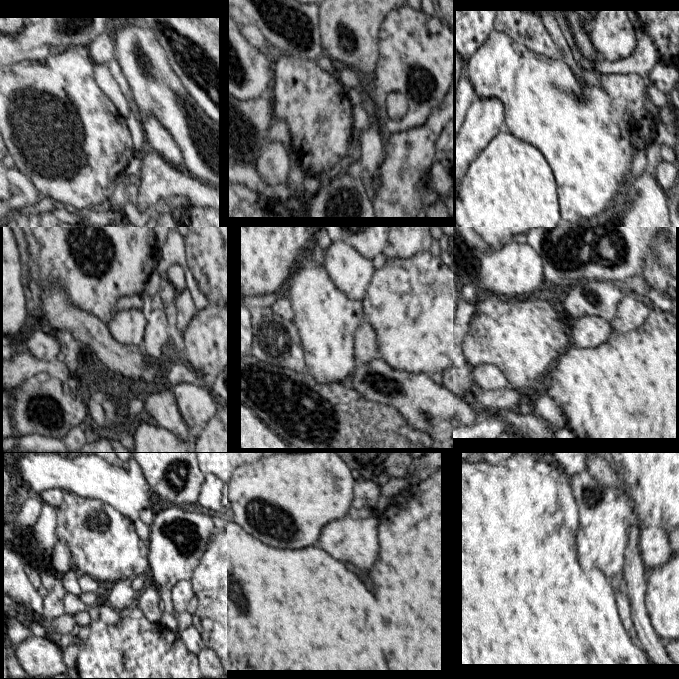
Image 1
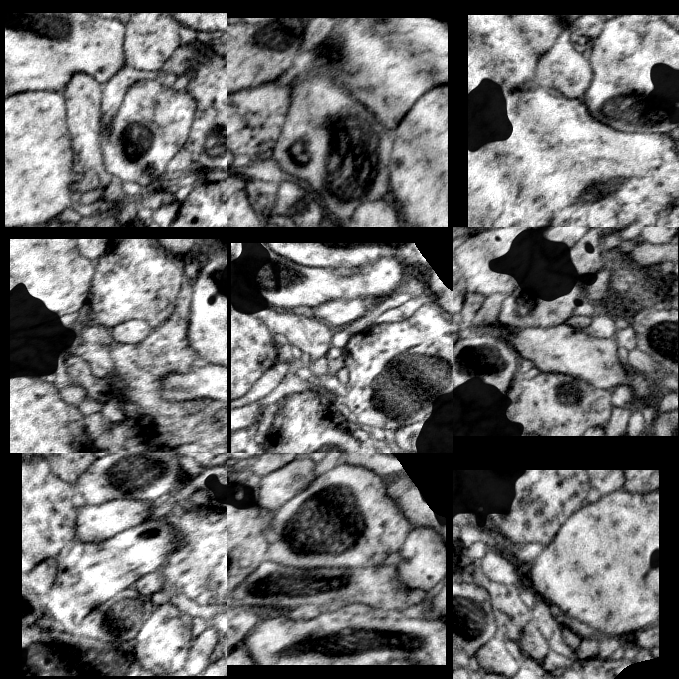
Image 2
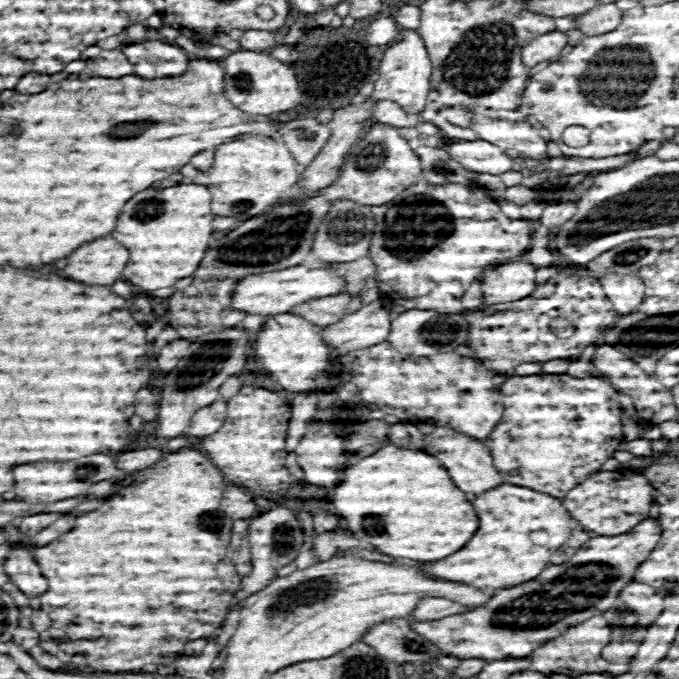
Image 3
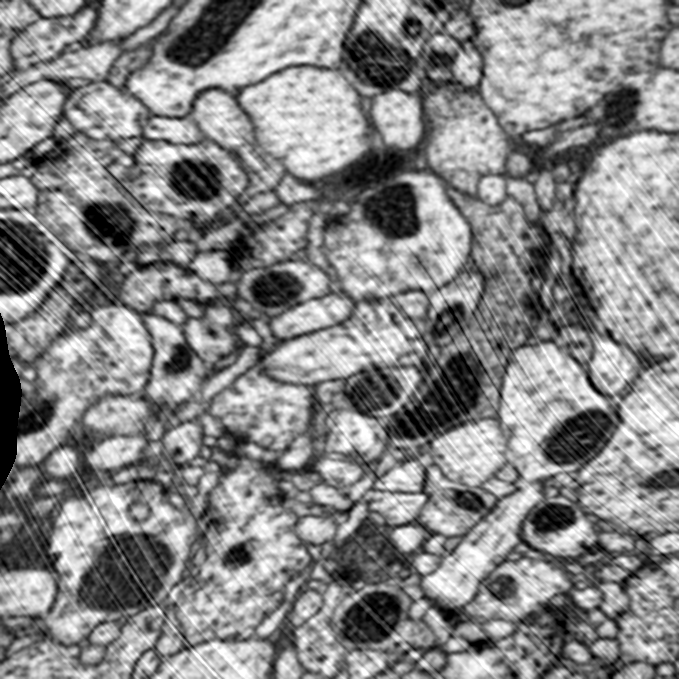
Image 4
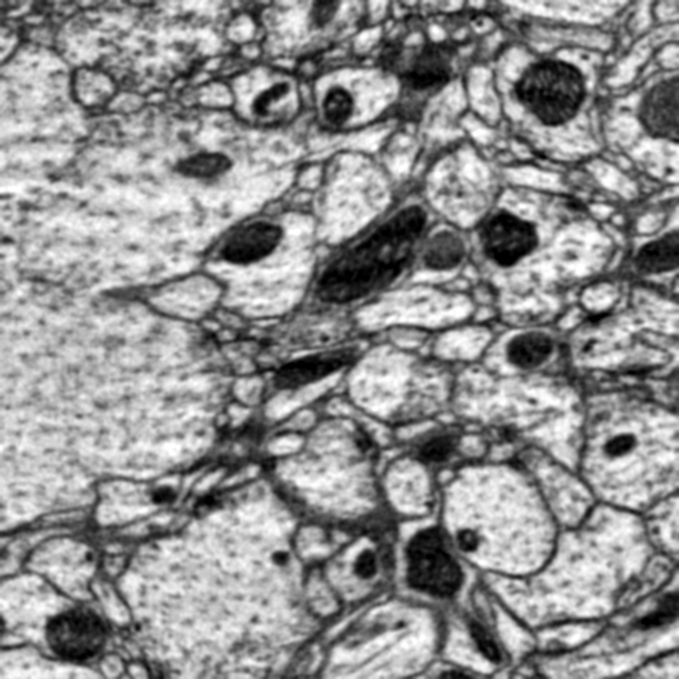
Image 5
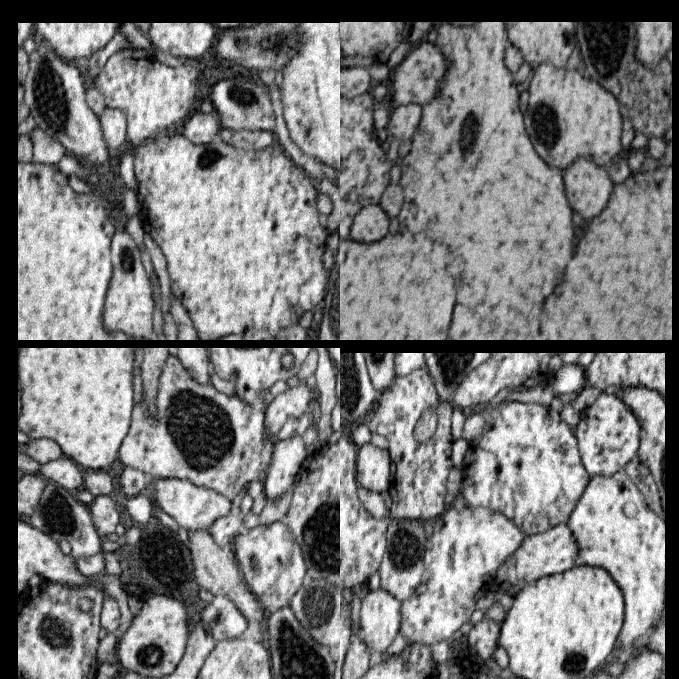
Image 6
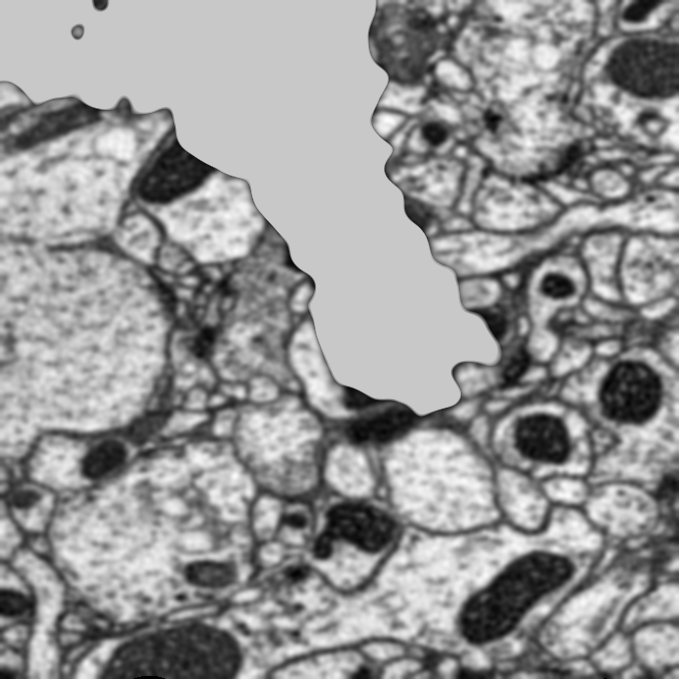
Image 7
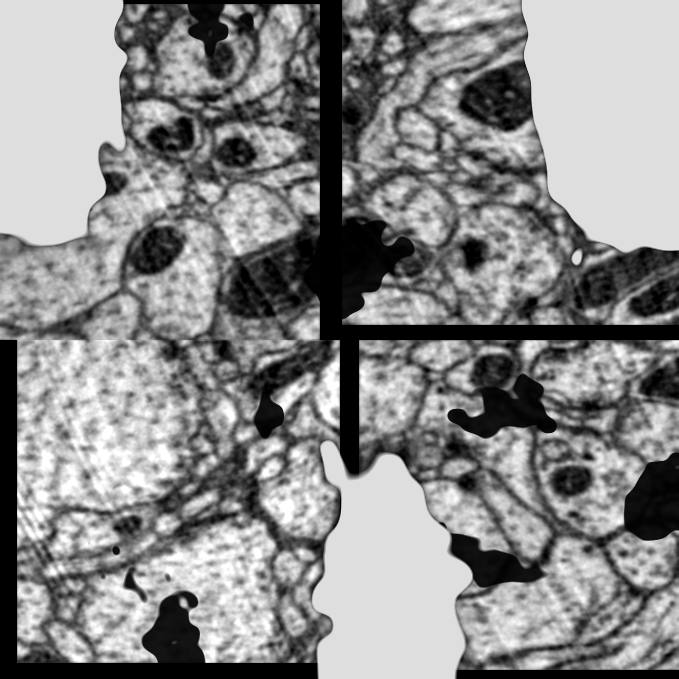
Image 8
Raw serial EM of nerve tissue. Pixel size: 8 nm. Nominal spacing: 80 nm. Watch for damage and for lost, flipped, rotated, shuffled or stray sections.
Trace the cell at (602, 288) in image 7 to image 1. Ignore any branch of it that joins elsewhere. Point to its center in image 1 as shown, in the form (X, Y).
(208, 150)

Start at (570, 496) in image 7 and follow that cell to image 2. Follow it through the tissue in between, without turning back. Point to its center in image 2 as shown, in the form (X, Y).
(114, 90)

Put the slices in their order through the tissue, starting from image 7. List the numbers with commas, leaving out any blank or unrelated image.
7, 4, 2, 1, 8, 5, 6, 3

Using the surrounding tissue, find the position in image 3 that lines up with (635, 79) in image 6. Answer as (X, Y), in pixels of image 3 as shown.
(223, 287)

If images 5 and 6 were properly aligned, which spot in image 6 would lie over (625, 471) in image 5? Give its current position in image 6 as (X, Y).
(546, 485)

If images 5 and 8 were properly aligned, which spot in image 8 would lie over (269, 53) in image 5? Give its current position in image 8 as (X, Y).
(165, 86)

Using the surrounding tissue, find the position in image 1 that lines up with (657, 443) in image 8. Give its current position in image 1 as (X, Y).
(359, 14)

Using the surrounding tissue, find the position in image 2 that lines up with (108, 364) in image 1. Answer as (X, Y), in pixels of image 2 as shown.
(650, 264)

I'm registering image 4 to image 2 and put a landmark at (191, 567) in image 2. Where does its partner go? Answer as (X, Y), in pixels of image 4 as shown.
(295, 397)

